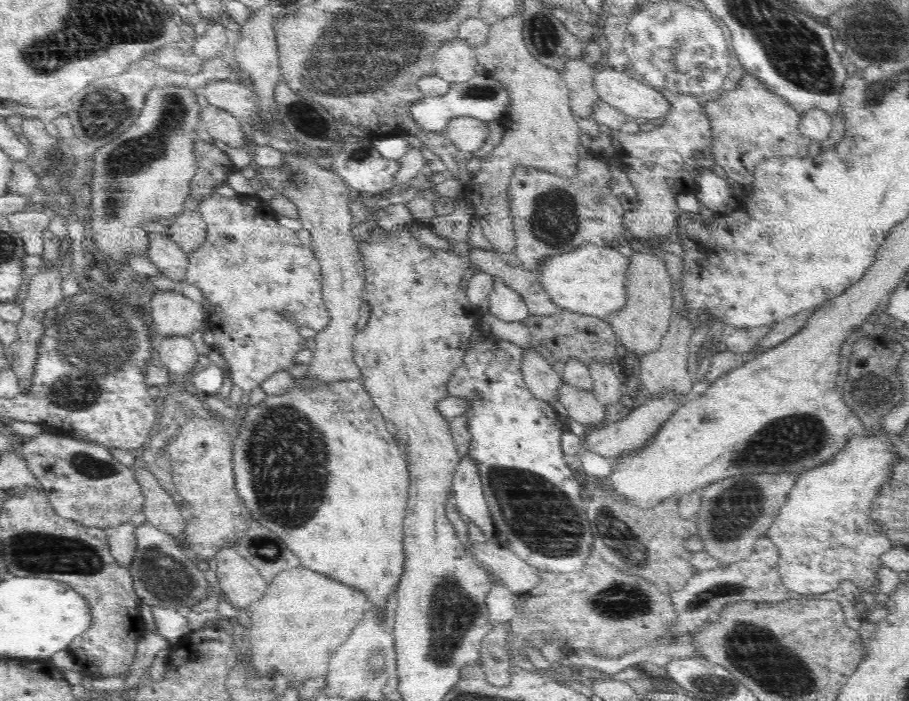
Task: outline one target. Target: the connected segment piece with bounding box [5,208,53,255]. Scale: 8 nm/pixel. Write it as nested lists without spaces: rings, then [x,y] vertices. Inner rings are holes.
[[[31,208],[12,214],[6,214],[12,228],[18,232],[23,240],[25,251],[28,255],[41,255],[44,246],[42,245],[42,231],[50,228],[53,219],[52,212]]]

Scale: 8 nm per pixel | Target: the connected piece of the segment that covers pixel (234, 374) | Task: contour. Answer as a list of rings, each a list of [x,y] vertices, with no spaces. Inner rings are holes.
[[[212,194],[198,207],[207,224],[207,235],[200,248],[187,253],[189,262],[184,281],[204,292],[203,296],[214,305],[210,326],[214,331],[214,343],[210,348],[218,350],[226,360],[231,382],[251,395],[252,389],[260,387],[274,372],[286,371],[293,366],[294,354],[308,348],[309,342],[298,336],[298,326],[308,326],[318,333],[330,322],[322,296],[322,268],[312,248],[302,246],[297,231],[282,226],[275,219],[274,210],[262,196],[228,198]],[[278,310],[292,312],[296,322],[280,318],[276,314]]]

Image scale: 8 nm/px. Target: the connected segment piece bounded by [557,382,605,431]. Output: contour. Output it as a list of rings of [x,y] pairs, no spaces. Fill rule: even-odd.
[[[564,382],[559,386],[557,400],[562,403],[569,416],[580,422],[587,431],[604,424],[605,406],[598,401],[593,391]]]

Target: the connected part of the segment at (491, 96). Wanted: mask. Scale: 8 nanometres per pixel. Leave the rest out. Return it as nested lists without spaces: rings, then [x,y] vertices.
[[[474,76],[468,82],[454,83],[444,96],[424,97],[416,104],[410,106],[410,115],[422,130],[426,132],[442,132],[446,130],[448,123],[461,117],[473,117],[488,123],[489,120],[502,119],[510,110],[509,94],[503,86],[492,80],[490,76]]]

